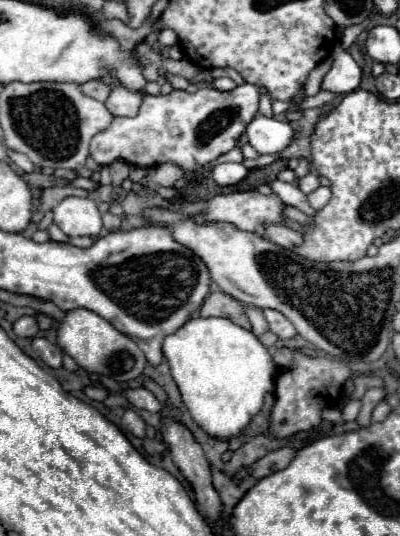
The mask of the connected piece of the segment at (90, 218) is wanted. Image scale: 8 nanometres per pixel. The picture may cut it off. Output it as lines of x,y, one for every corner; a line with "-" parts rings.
64,198
54,210
54,224
66,236
98,236
102,230
102,218
98,206
90,198

